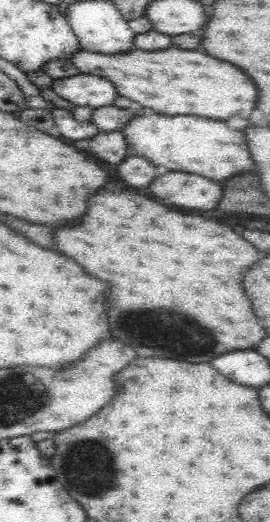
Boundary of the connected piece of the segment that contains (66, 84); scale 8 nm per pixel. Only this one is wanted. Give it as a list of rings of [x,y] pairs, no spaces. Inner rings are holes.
[[[75,74],[53,80],[50,89],[61,99],[68,101],[71,105],[69,108],[72,109],[76,107],[102,108],[113,104],[113,99],[117,96],[111,83],[91,74]]]

